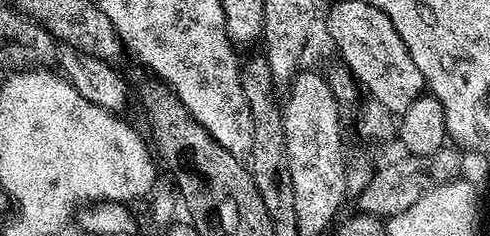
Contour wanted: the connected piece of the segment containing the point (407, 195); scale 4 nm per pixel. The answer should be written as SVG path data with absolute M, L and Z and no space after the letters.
M447 144L429 156L405 154L402 157L372 173L370 183L357 195L355 200L362 213L372 214L384 220L399 215L406 209L413 208L413 204L417 204L417 200L421 200L421 196L425 196L425 192L429 192L446 182L455 182L458 179L458 174L463 170L463 158L465 162L464 151L452 148Z

